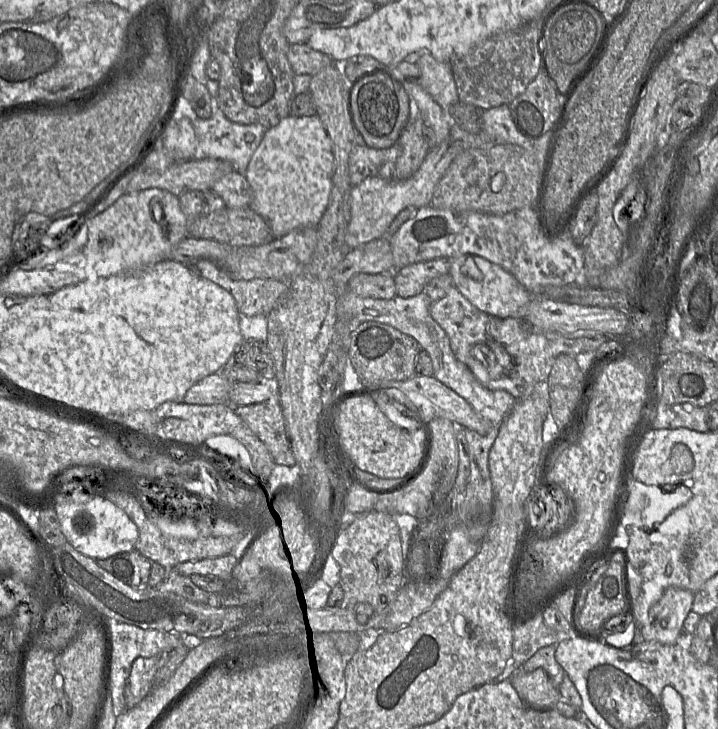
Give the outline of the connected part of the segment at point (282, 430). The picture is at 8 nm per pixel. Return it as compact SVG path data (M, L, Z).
M278 399L232 407L265 444L275 463L283 466L297 465Z

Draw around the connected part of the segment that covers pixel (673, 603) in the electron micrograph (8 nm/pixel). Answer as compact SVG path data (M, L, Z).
M669 587L650 608L646 623L640 633L648 641L663 644L683 645L683 625L692 611L694 593L689 590Z

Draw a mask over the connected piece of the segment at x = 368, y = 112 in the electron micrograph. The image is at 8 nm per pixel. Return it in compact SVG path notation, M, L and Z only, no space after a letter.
M381 70L365 75L351 85L349 106L353 123L369 147L384 149L397 142L409 119L409 101L403 82Z

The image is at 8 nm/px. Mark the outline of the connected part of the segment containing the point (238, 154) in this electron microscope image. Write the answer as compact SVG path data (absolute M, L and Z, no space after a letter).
M221 110L209 118L196 118L192 121L197 139L195 159L213 158L228 161L241 174L244 174L255 150L261 143L266 128L261 124L240 124L229 120Z

